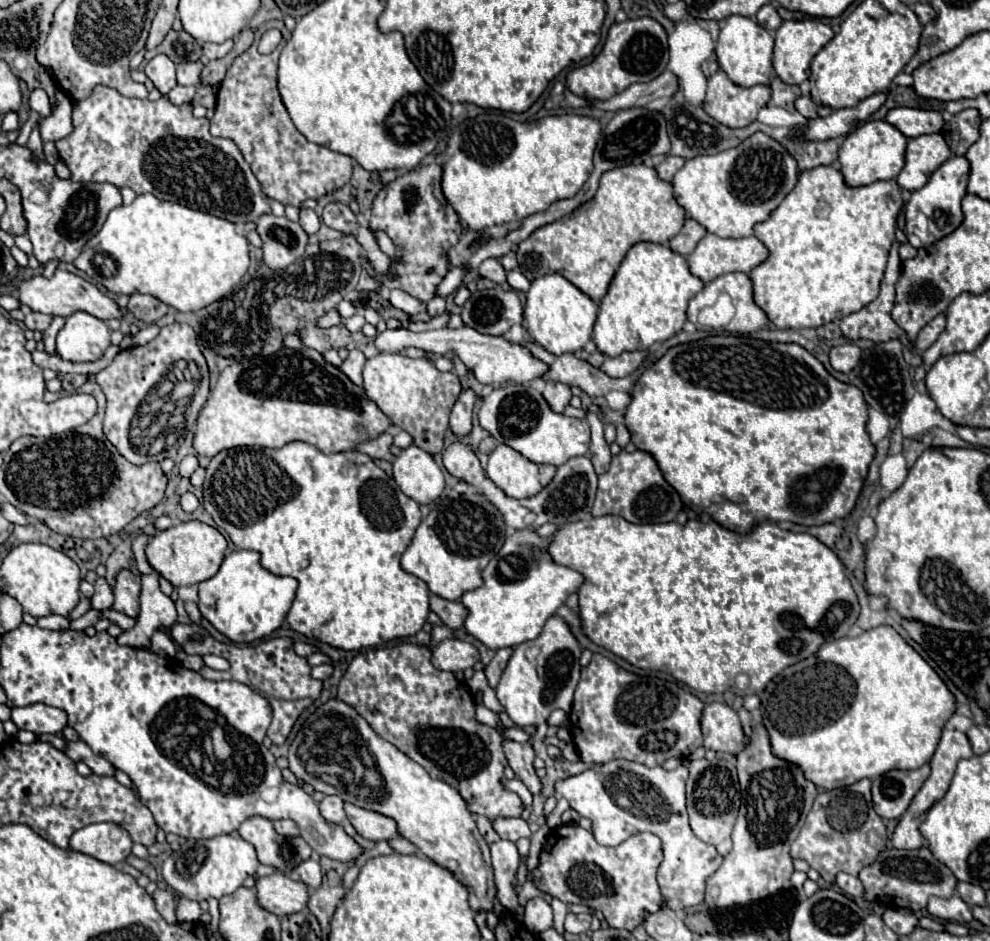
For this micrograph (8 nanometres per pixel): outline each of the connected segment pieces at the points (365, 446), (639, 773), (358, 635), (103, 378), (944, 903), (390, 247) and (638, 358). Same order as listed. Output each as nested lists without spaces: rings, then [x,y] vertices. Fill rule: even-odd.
[[[382,433],[378,439],[366,441],[362,445],[358,445],[358,451],[366,453],[372,459],[384,459],[384,461],[394,461],[396,457],[390,453],[392,447],[392,435],[390,433]]]
[[[614,759],[602,765],[596,765],[592,769],[586,769],[584,773],[566,777],[562,781],[556,781],[556,793],[566,797],[570,807],[580,815],[592,821],[592,833],[600,845],[620,845],[628,837],[636,833],[654,833],[662,839],[664,845],[664,863],[658,867],[658,885],[662,893],[662,901],[666,907],[672,911],[684,911],[688,907],[700,905],[704,901],[704,889],[706,889],[706,879],[714,875],[722,863],[722,855],[710,845],[700,841],[690,825],[688,825],[688,815],[686,815],[686,795],[684,795],[684,785],[688,779],[688,767],[680,765],[674,771],[666,771],[664,767],[646,767],[634,761],[626,759]]]
[[[294,441],[284,445],[282,449],[262,449],[262,447],[236,447],[236,449],[228,449],[228,451],[220,451],[218,455],[212,457],[210,465],[206,467],[206,481],[204,481],[204,499],[202,505],[204,509],[212,515],[212,519],[216,521],[216,525],[220,529],[226,529],[226,533],[230,535],[232,543],[240,549],[252,549],[258,551],[262,555],[262,565],[274,573],[274,575],[290,575],[294,579],[298,579],[300,587],[296,593],[296,599],[292,603],[292,609],[286,617],[286,621],[290,623],[290,627],[310,639],[320,639],[332,647],[340,647],[346,651],[358,651],[364,647],[380,647],[392,639],[400,639],[400,637],[410,637],[416,635],[422,625],[426,623],[426,617],[430,613],[430,591],[428,585],[406,573],[400,567],[400,557],[406,551],[406,547],[410,545],[416,527],[420,525],[420,507],[414,499],[406,497],[400,487],[396,485],[394,479],[390,479],[372,459],[360,461],[358,459],[360,453],[356,449],[346,451],[346,453],[332,453],[326,455],[322,453],[318,447],[304,443],[304,441]]]
[[[174,323],[174,325],[168,325],[168,327],[162,327],[158,337],[154,337],[150,343],[146,343],[144,347],[130,347],[130,349],[124,349],[120,351],[112,365],[108,365],[104,371],[100,371],[96,375],[96,383],[100,385],[100,389],[104,391],[106,399],[108,399],[108,407],[106,407],[106,417],[104,417],[104,435],[110,439],[110,443],[132,463],[136,465],[142,465],[142,463],[150,463],[150,461],[162,461],[166,457],[174,457],[176,455],[176,449],[170,447],[168,451],[162,451],[158,455],[142,455],[142,435],[140,435],[140,441],[132,441],[130,437],[130,425],[132,425],[132,419],[136,417],[136,411],[138,411],[138,405],[142,403],[142,399],[148,395],[148,391],[162,379],[162,375],[168,371],[168,367],[178,361],[178,359],[184,359],[184,361],[196,361],[196,365],[200,367],[200,373],[202,373],[202,381],[200,385],[194,389],[194,397],[192,397],[192,403],[188,407],[188,411],[184,413],[186,415],[186,421],[192,421],[192,427],[194,427],[194,421],[196,421],[196,415],[198,411],[202,409],[202,405],[206,403],[210,395],[210,378],[209,369],[206,367],[206,359],[198,347],[198,337],[194,333],[194,329],[190,325],[184,325],[184,323]]]
[[[952,895],[948,899],[930,897],[928,913],[934,917],[940,917],[944,921],[956,921],[956,923],[970,923],[972,921],[972,911],[960,899],[960,895]]]
[[[378,231],[376,233],[376,238],[378,240],[378,245],[382,252],[391,256],[392,259],[396,259],[396,249],[392,240],[383,231]]]
[[[632,351],[632,353],[622,353],[620,357],[606,357],[602,371],[606,371],[608,375],[614,377],[626,377],[630,373],[634,373],[642,361],[648,357],[648,351]]]

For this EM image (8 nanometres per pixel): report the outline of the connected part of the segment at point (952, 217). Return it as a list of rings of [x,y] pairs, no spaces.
[[[952,155],[946,163],[942,163],[930,177],[930,181],[914,191],[910,195],[910,201],[906,203],[906,219],[914,219],[916,213],[924,213],[930,219],[930,235],[936,239],[942,239],[946,235],[950,235],[952,231],[956,231],[964,219],[962,215],[962,199],[966,195],[966,187],[968,187],[968,175],[970,175],[970,163],[966,157],[962,155]]]

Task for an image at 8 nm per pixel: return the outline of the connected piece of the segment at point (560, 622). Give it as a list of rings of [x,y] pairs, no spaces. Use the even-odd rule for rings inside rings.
[[[558,615],[546,621],[544,631],[534,641],[526,641],[514,647],[514,655],[510,657],[502,673],[496,693],[504,711],[518,727],[528,727],[528,725],[538,727],[548,719],[548,715],[554,709],[562,709],[570,713],[574,687],[578,685],[580,679],[580,651],[582,651],[580,643],[572,635],[568,623]],[[534,645],[540,647],[540,655],[534,661],[528,661],[524,653],[528,647]]]

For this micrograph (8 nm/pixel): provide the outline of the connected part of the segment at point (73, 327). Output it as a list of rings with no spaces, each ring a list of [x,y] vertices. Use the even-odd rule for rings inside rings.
[[[76,311],[66,319],[56,339],[56,353],[66,361],[96,361],[110,345],[110,329],[106,321]]]

